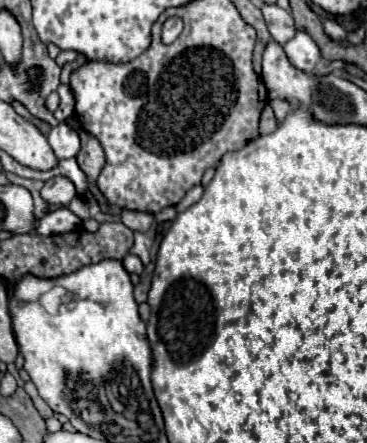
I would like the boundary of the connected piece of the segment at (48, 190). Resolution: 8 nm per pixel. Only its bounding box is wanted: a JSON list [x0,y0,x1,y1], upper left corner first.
[41,176,77,206]

